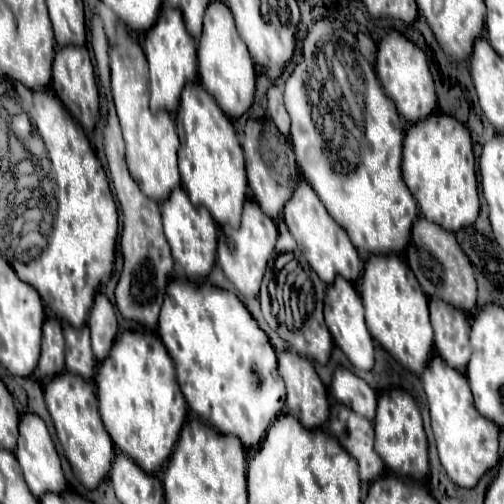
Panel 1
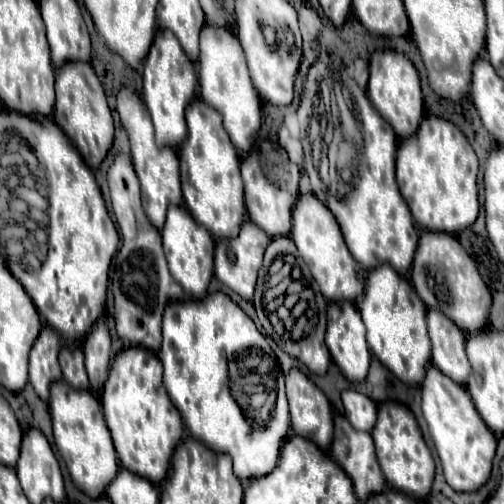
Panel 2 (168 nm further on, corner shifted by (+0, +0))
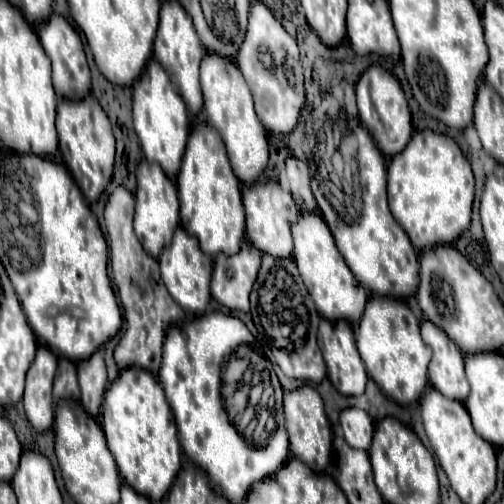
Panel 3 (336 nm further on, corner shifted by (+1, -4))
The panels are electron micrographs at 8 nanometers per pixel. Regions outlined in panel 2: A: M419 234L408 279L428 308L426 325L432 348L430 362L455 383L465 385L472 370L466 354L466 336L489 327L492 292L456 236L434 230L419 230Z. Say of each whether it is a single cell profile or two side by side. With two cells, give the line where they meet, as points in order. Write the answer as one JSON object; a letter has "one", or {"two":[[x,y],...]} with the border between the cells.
{"A":{"two":[[428,308],[436,308],[443,312],[466,335]]}}

